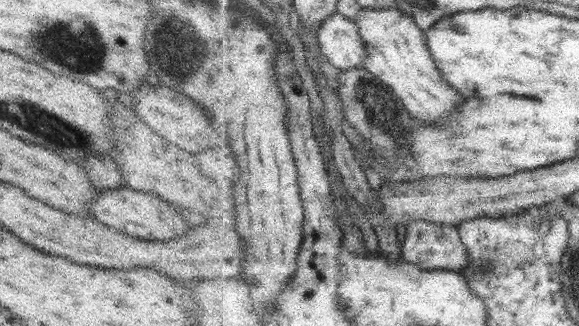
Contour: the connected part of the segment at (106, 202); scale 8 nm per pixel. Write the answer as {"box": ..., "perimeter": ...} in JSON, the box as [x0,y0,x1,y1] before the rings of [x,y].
{"box":[87,185,189,241],"perimeter":[[[122,185],[116,189],[97,190],[96,197],[88,203],[87,215],[120,233],[146,241],[166,241],[189,230],[184,217],[178,215],[168,201],[158,199],[152,192],[136,191]]]}

